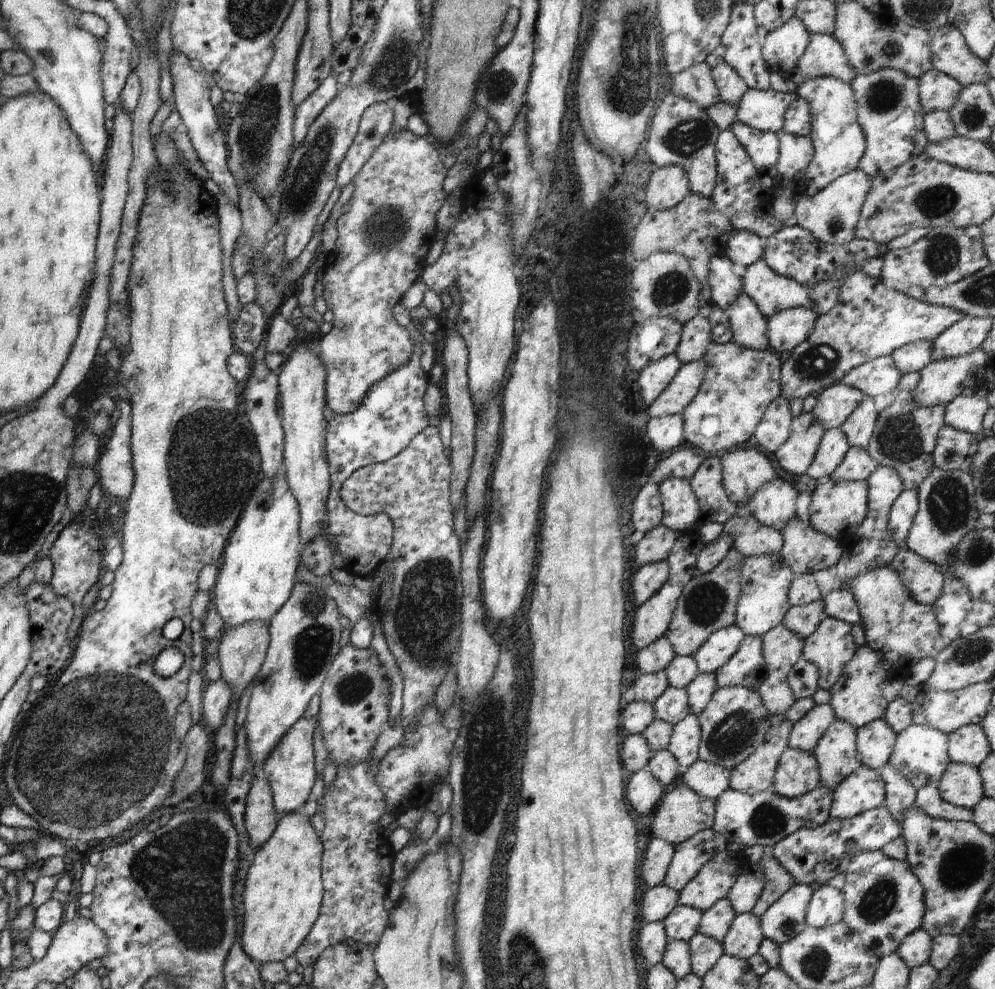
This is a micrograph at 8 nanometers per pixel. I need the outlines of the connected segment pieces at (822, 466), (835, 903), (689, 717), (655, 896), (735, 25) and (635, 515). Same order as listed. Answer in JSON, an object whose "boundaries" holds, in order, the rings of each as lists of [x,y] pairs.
{"boundaries":[[[[839,428],[825,430],[818,452],[810,468],[808,468],[808,476],[814,478],[814,480],[830,477],[832,472],[839,467],[850,447],[846,436],[840,432]]],[[[832,885],[815,889],[807,906],[805,921],[814,928],[828,928],[843,920],[844,894]]],[[[690,712],[673,726],[667,749],[676,758],[682,770],[692,766],[699,759],[698,752],[701,736],[698,716]]],[[[663,884],[646,890],[642,898],[642,916],[646,923],[663,921],[678,905],[679,896],[679,892]]],[[[735,4],[728,20],[728,26],[720,38],[719,59],[724,60],[726,64],[730,64],[730,68],[734,68],[734,72],[738,72],[738,76],[744,79],[749,89],[765,90],[770,87],[771,70],[768,62],[764,60],[762,50],[760,52],[760,42],[758,42],[758,34],[756,34],[756,21],[754,22],[754,8],[752,4]]],[[[650,482],[636,496],[630,520],[634,524],[634,530],[646,534],[661,524],[663,516],[664,510],[659,485]]]]}

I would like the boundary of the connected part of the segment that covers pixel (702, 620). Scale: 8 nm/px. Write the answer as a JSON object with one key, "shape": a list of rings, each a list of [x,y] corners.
{"shape":[[[732,544],[724,560],[717,564],[716,568],[692,577],[692,580],[684,586],[665,634],[676,655],[694,656],[711,634],[735,624],[737,602],[741,593],[740,573],[744,558],[746,556],[740,554]]]}

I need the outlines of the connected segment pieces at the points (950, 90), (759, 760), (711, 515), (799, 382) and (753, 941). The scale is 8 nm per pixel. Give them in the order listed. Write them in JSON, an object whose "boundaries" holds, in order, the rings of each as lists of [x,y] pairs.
{"boundaries":[[[[932,68],[918,79],[918,94],[922,114],[933,110],[949,111],[954,108],[963,86],[948,74]]],[[[786,719],[769,727],[769,735],[742,764],[731,770],[730,789],[744,794],[771,790],[780,755],[788,747],[792,723]]],[[[719,456],[702,461],[700,468],[689,481],[696,498],[698,498],[700,524],[720,522],[723,525],[734,515],[741,514],[741,508],[726,496]]],[[[862,269],[856,270],[840,286],[836,306],[818,316],[812,334],[802,344],[796,345],[788,359],[781,364],[780,396],[786,400],[794,398],[804,400],[806,396],[817,395],[825,388],[840,383],[849,370],[860,364],[888,356],[898,348],[916,341],[932,342],[941,332],[948,330],[952,324],[960,322],[965,316],[966,314],[962,314],[960,310],[928,304],[886,288],[881,279],[866,276]]],[[[752,913],[737,914],[724,937],[723,951],[748,960],[759,952],[764,939],[759,917]]]]}

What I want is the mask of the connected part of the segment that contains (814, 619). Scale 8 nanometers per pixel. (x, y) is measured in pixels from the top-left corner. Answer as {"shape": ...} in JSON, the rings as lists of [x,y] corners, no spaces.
{"shape":[[[822,599],[807,605],[790,607],[785,614],[784,620],[782,620],[782,624],[790,632],[794,632],[796,636],[806,639],[822,622],[822,612],[824,612],[824,602],[822,602]]]}

